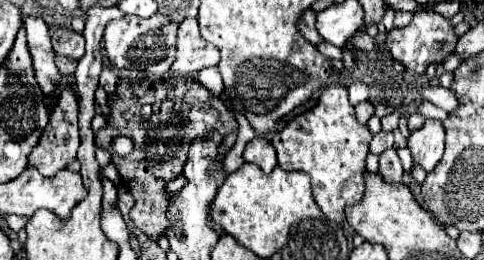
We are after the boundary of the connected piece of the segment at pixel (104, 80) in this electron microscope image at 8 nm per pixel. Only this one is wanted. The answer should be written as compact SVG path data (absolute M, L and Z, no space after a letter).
M109 65L103 67L103 73L101 73L101 77L99 77L99 85L107 91L107 95L111 95L111 91L115 89L115 85L117 85L117 75L115 75L115 71L113 71Z

